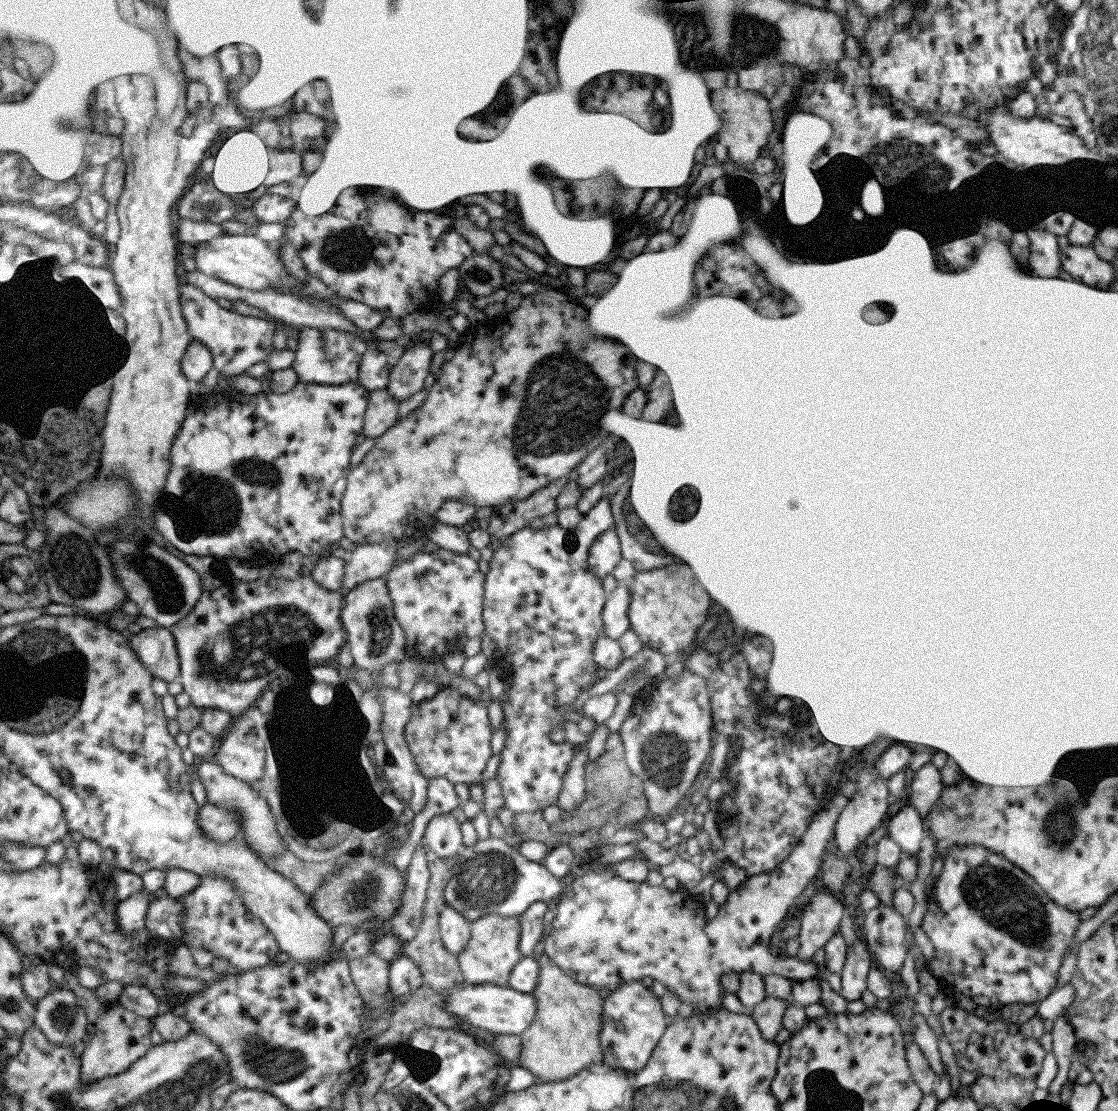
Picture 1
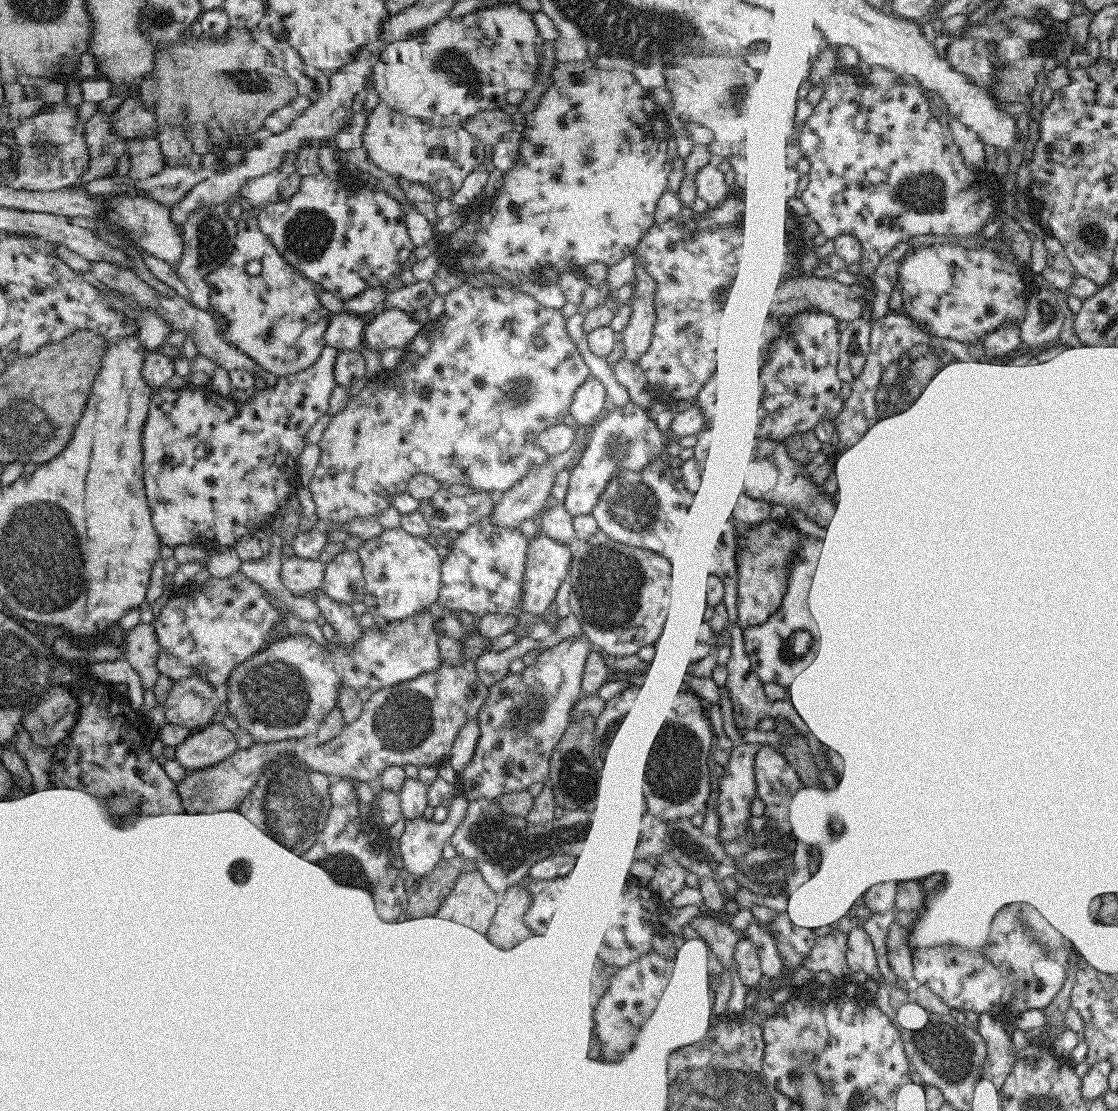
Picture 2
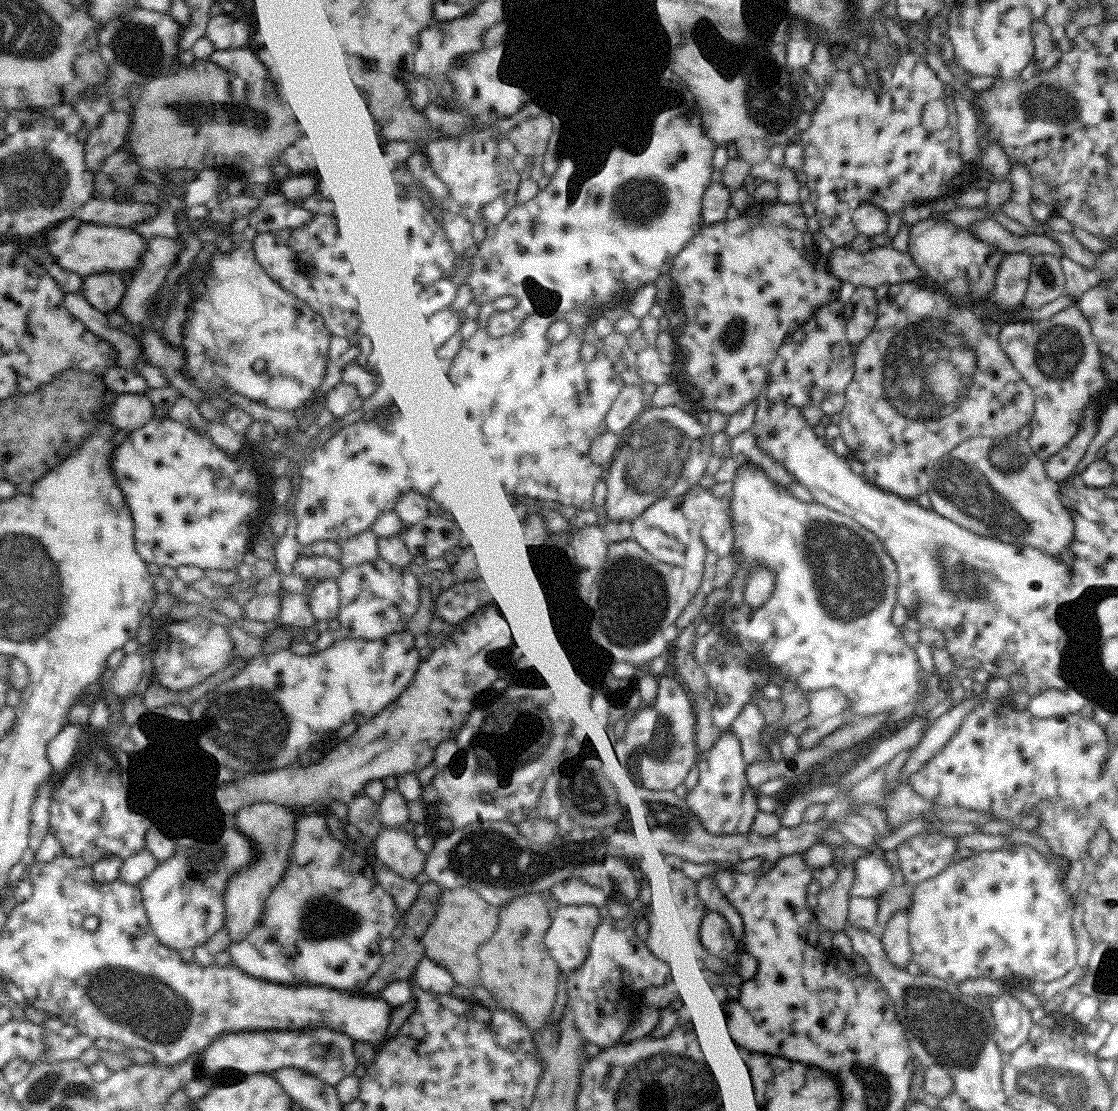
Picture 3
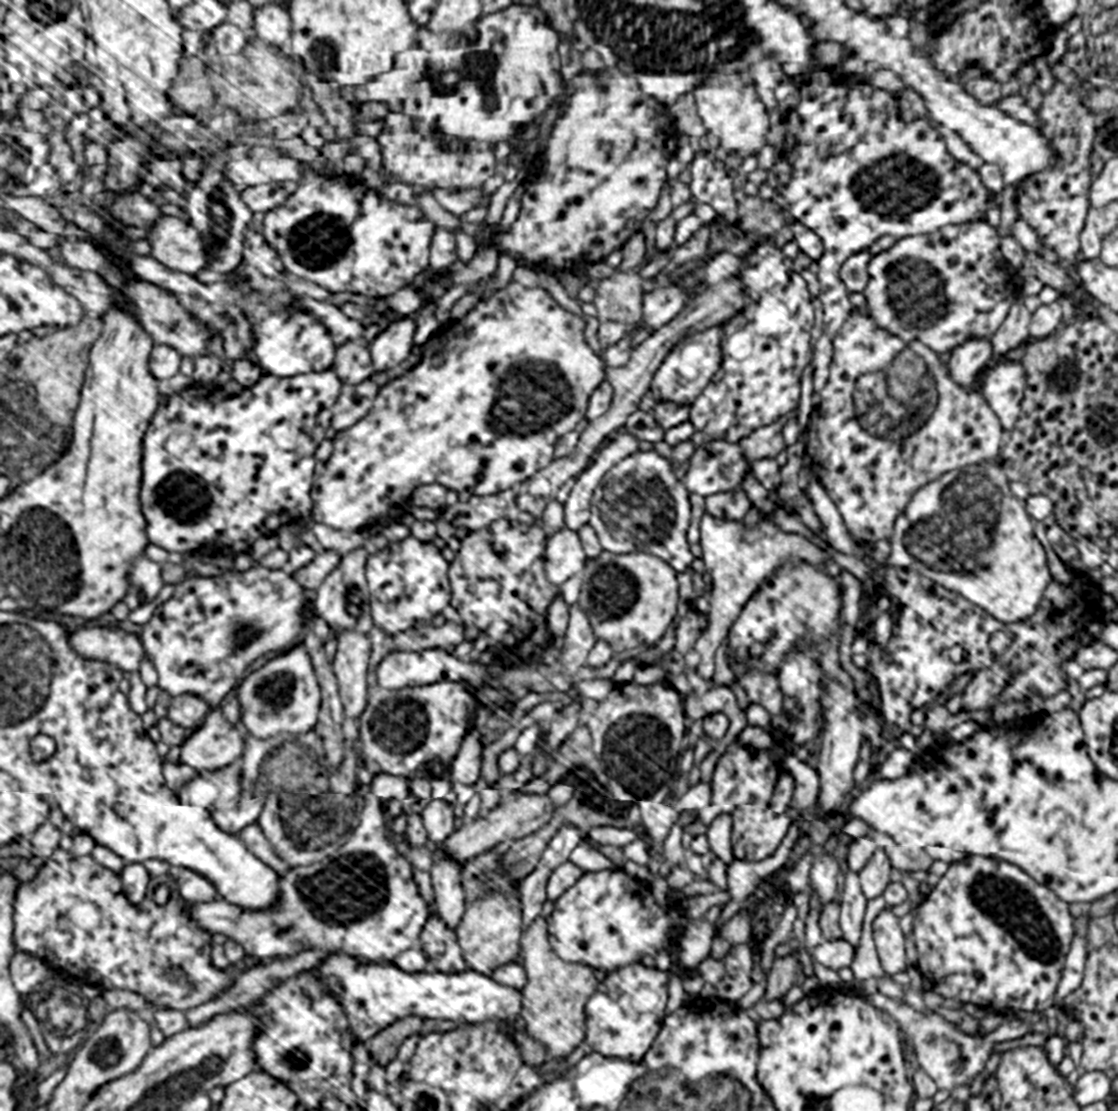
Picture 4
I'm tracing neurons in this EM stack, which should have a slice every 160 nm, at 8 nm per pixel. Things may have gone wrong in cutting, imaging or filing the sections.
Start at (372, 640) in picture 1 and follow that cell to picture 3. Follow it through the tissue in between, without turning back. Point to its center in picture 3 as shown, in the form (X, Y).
(326, 599)

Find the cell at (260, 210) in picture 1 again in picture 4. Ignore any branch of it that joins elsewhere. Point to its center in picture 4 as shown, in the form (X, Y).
(263, 198)

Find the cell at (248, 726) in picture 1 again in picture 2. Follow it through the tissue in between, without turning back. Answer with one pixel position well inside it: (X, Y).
(212, 744)

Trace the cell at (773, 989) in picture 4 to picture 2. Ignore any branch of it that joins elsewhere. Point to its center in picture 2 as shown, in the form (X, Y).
(829, 954)

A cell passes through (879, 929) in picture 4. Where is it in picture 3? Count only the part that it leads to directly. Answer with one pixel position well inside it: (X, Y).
(894, 939)

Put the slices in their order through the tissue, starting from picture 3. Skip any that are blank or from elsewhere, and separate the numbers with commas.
3, 2, 4, 1

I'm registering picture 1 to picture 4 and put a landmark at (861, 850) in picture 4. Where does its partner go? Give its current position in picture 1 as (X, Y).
(863, 855)

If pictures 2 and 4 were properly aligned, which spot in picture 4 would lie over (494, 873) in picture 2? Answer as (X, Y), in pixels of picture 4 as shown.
(523, 878)

